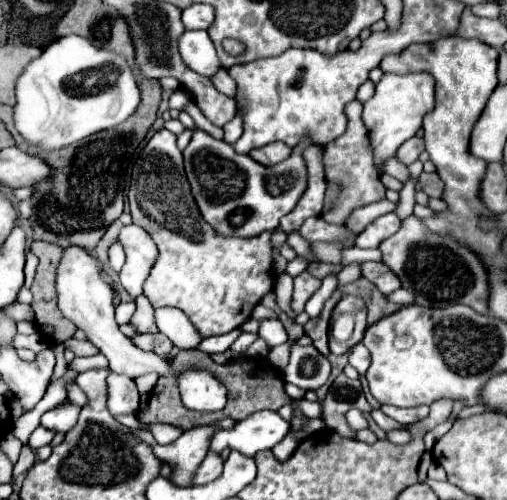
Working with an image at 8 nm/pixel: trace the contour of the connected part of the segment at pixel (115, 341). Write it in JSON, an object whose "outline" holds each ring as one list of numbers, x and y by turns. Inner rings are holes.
{"outline":[[66,246,56,276,56,290,58,290,58,308,62,314,76,324,78,330,86,334,86,338,106,356,109,368,118,374,128,374,130,378,138,378,148,372,158,372,160,376,170,370,170,362,160,358,154,352,144,352,130,338,126,338,118,330,118,322,114,318,114,292,102,280,100,266,96,258,82,246]]}

